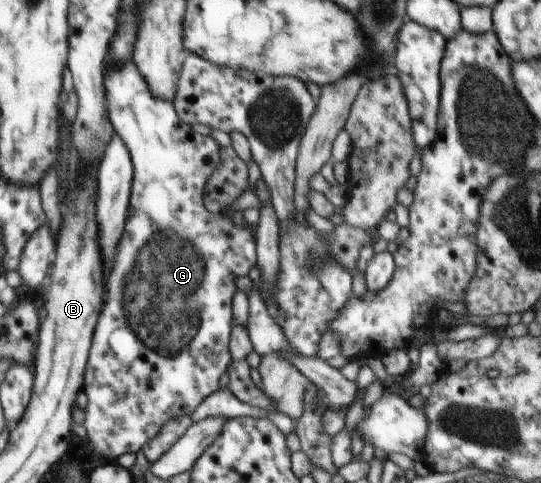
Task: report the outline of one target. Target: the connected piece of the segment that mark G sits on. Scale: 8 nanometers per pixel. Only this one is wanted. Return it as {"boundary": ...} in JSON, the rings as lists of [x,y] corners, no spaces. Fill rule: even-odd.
{"boundary":[[[119,62],[119,64],[115,64],[115,68],[104,69],[103,86],[109,122],[113,126],[114,132],[117,132],[121,136],[121,140],[125,142],[129,154],[132,155],[135,176],[133,177],[132,198],[123,228],[123,236],[117,244],[115,262],[113,262],[113,268],[107,276],[109,290],[107,290],[107,300],[105,300],[105,314],[101,314],[101,322],[97,322],[91,352],[88,356],[88,365],[85,368],[84,387],[88,402],[87,408],[84,410],[85,422],[83,422],[83,426],[87,430],[87,445],[91,446],[95,453],[103,454],[110,462],[116,462],[117,458],[125,458],[127,453],[137,453],[143,449],[169,421],[193,414],[205,398],[219,389],[221,375],[226,372],[227,367],[232,362],[230,355],[230,338],[231,332],[233,332],[233,325],[231,324],[233,319],[232,302],[233,296],[237,292],[236,280],[238,278],[235,274],[243,274],[243,266],[245,266],[245,274],[253,266],[256,266],[257,252],[255,236],[249,227],[235,226],[233,218],[225,216],[223,211],[213,213],[205,208],[203,193],[206,182],[212,176],[213,170],[221,164],[221,154],[219,154],[221,146],[219,143],[211,135],[204,136],[191,130],[190,126],[179,118],[173,101],[155,98],[153,91],[149,90],[148,82],[145,82],[134,62]]]}

